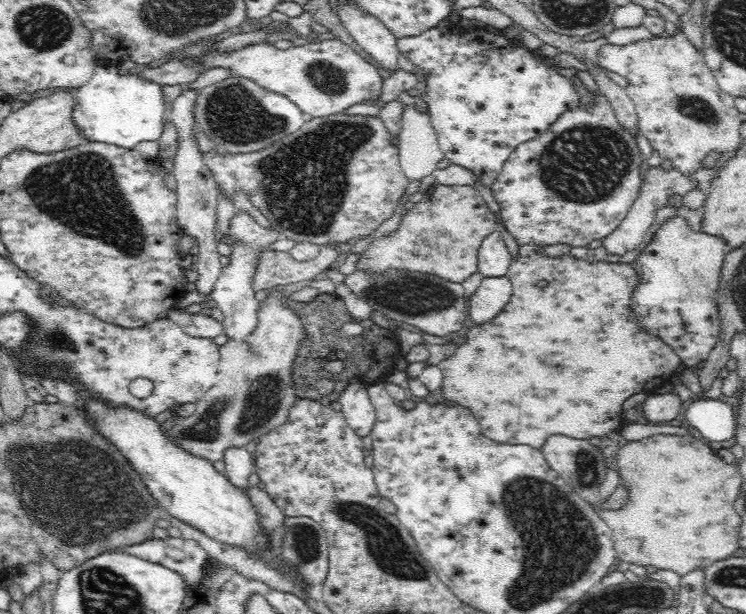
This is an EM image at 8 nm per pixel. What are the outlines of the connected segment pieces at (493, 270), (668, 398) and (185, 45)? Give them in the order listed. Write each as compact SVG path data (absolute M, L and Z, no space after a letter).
M500 231L488 232L476 246L476 270L482 276L504 276L510 253Z
M650 392L646 402L642 404L643 414L649 423L664 424L672 422L683 412L683 403L676 394L660 394Z
M208 34L191 39L190 42L184 41L178 47L164 51L163 56L166 60L196 63L202 70L226 68L264 90L286 96L288 101L313 117L340 114L353 104L377 99L381 93L382 77L377 68L340 40L308 40L308 44L286 50L260 40L223 50L223 46L217 46L217 42L221 41L218 36L220 34Z

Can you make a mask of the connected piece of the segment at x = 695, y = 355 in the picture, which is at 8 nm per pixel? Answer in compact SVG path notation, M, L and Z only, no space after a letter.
M674 217L662 223L646 242L644 249L638 252L633 262L638 273L638 282L632 288L631 307L636 313L638 321L646 331L658 336L664 343L681 358L684 367L697 367L708 356L708 350L715 346L717 337L721 332L717 301L712 292L718 288L718 268L722 259L729 252L727 246L719 238L696 232L690 228L686 220Z

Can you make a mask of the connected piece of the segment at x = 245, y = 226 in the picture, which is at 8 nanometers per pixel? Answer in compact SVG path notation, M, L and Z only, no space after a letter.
M242 211L236 212L234 218L230 221L228 234L233 239L230 263L224 265L224 268L220 268L220 274L214 280L212 292L208 294L183 292L174 299L173 303L175 309L185 311L194 304L206 304L209 301L216 302L218 310L221 310L224 314L224 320L221 324L225 328L225 335L242 344L256 328L258 324L257 314L260 309L256 291L250 287L252 272L254 272L254 263L252 262L254 262L258 250L262 250L262 248L263 250L270 250L272 247L282 245L283 241L275 231L264 228L248 213Z

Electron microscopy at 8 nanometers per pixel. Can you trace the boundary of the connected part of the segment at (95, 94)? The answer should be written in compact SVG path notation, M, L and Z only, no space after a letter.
M114 65L95 67L86 82L68 90L72 104L67 118L89 141L134 149L136 142L154 141L162 132L162 122L168 117L170 105L165 101L161 86L136 75L124 76Z

